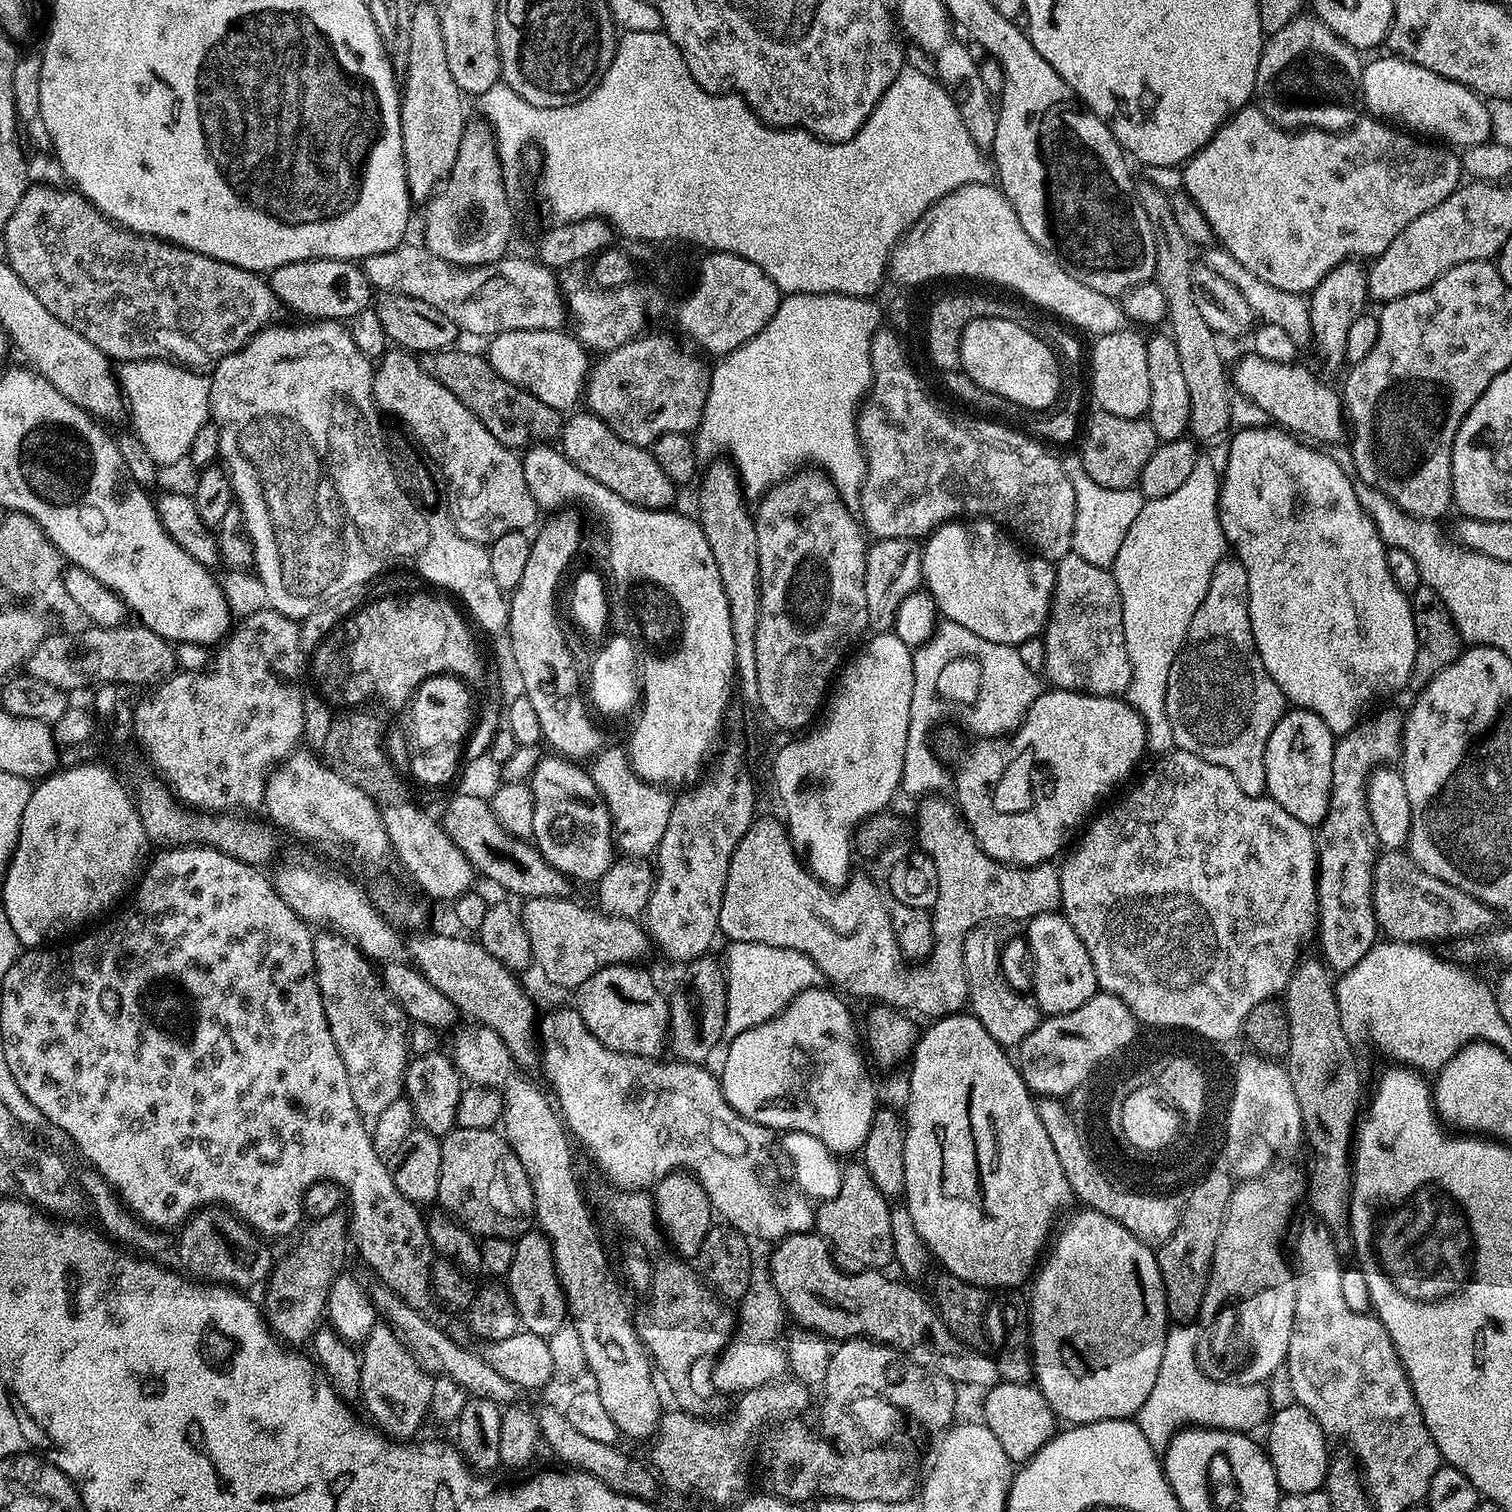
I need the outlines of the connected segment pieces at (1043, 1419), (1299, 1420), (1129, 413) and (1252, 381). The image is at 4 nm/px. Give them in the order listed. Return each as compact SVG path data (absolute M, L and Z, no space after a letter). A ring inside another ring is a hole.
M1001 1382L993 1388L987 1389L983 1396L984 1424L988 1427L987 1435L1002 1445L1002 1450L1006 1450L1006 1458L1010 1458L1013 1465L1019 1466L1034 1454L1038 1454L1038 1450L1042 1450L1042 1446L1046 1446L1046 1442L1056 1435L1058 1417L1052 1413L1052 1407L1048 1405L1040 1389L1032 1384L1005 1384Z
M1288 1402L1285 1408L1277 1407L1267 1421L1268 1444L1266 1451L1270 1462L1274 1466L1274 1474L1278 1478L1281 1493L1310 1494L1319 1492L1325 1487L1328 1478L1329 1437L1325 1436L1322 1426L1302 1405Z
M1125 330L1095 337L1092 348L1092 392L1101 409L1128 419L1143 417L1150 406L1150 377L1146 367L1146 340Z
M1248 354L1237 362L1236 369L1231 369L1230 380L1237 393L1240 391L1250 403L1257 404L1266 415L1273 416L1279 427L1297 437L1322 446L1336 444L1343 436L1345 439L1346 416L1341 393L1319 380L1310 369L1303 368L1300 362L1276 364L1264 357Z

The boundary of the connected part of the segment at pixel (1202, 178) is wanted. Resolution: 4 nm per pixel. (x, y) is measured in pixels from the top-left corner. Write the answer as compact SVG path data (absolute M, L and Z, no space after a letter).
M1245 106L1236 111L1217 130L1214 138L1210 138L1205 148L1198 150L1183 165L1183 191L1187 192L1189 198L1196 203L1198 210L1202 210L1206 222L1214 230L1219 247L1230 253L1246 271L1262 278L1262 282L1270 282L1270 286L1278 286L1278 290L1301 294L1311 293L1312 289L1318 286L1318 282L1322 282L1322 278L1326 278L1326 274L1334 270L1334 266L1345 264L1347 260L1364 258L1360 256L1368 256L1367 258L1381 256L1386 246L1390 246L1390 242L1394 242L1394 238L1398 238L1398 234L1402 234L1402 230L1406 230L1406 226L1410 226L1410 222L1414 222L1418 214L1426 214L1426 210L1434 210L1438 202L1450 198L1450 194L1462 180L1462 164L1457 153L1455 156L1454 153L1444 149L1447 147L1437 146L1435 143L1423 144L1415 135L1404 130L1397 130L1379 119L1367 119L1357 119L1351 128L1342 132L1324 132L1321 128L1289 130L1279 128L1277 124L1270 122L1270 118L1266 118L1266 114L1262 114L1260 108Z

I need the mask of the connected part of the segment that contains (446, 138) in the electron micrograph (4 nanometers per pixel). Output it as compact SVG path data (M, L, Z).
M431 3L415 5L410 18L410 59L406 65L406 74L402 77L402 103L400 121L402 122L402 138L404 139L404 164L407 166L408 193L413 201L427 202L432 199L440 185L448 179L450 170L458 158L458 150L466 135L464 128L465 93L460 91L458 82L450 74L450 66L446 66L446 46L442 42L442 26L438 26L438 14Z

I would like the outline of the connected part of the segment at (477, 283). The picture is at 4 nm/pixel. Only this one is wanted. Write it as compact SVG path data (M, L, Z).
M405 242L389 252L364 257L362 267L373 289L379 290L381 293L406 294L410 298L418 298L418 302L430 302L430 306L442 310L442 314L446 314L446 318L450 318L450 322L454 322L454 326L460 332L469 332L481 338L491 338L514 330L556 328L559 325L560 312L562 316L562 299L557 287L557 275L553 269L546 268L539 262L531 264L530 261L523 260L520 256L512 255L505 254L501 260L493 264L479 264L476 268L462 268L458 264L439 260L423 243Z

